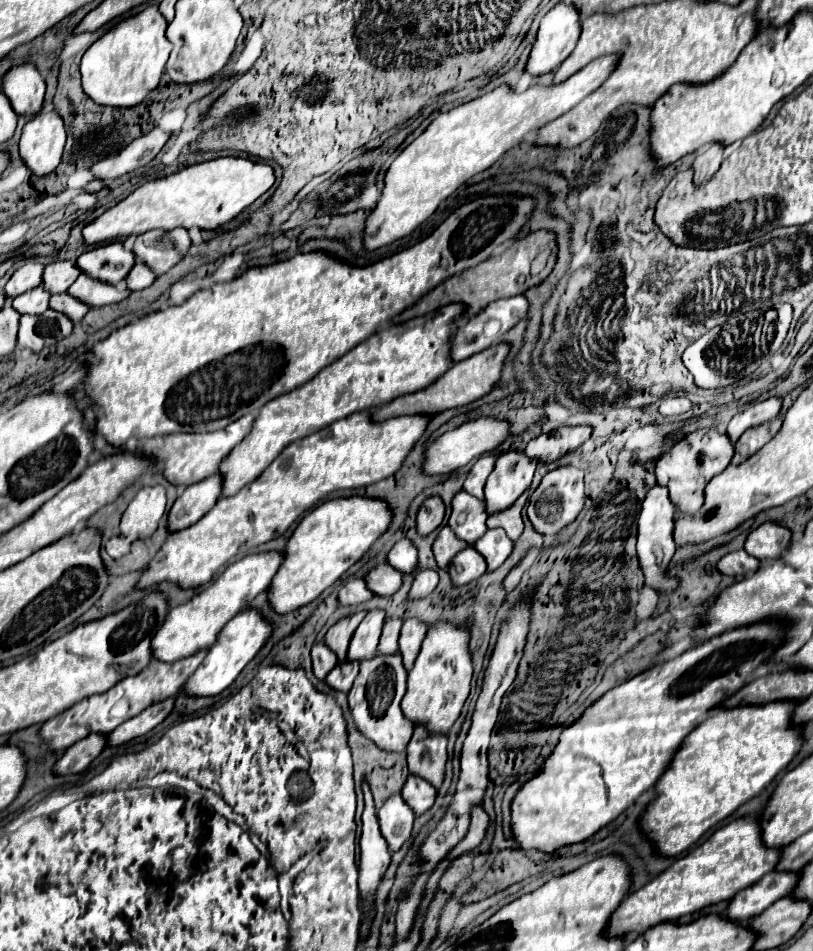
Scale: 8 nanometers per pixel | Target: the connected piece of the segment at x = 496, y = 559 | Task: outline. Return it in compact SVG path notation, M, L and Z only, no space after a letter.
M500 528L488 530L480 540L474 542L474 548L486 558L488 572L496 570L512 552L512 540L508 540L506 532Z

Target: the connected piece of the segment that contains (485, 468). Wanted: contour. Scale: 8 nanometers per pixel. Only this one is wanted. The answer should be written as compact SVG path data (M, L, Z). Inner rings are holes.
M486 454L482 458L478 458L478 462L472 466L466 482L464 482L464 490L480 500L484 500L484 484L494 468L494 462L496 462L496 456L492 454Z

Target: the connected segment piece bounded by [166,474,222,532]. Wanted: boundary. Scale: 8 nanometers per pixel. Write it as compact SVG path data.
M214 474L212 478L206 478L198 484L188 486L174 502L174 506L168 512L166 528L168 532L184 530L192 522L198 522L218 500L220 496L220 484L222 478Z

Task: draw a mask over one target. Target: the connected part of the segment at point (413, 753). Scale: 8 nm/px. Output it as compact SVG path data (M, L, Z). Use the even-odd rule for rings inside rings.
M416 728L406 748L408 768L412 774L422 776L434 788L442 784L446 766L446 734L428 732L428 728Z

